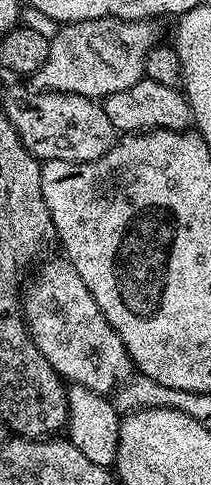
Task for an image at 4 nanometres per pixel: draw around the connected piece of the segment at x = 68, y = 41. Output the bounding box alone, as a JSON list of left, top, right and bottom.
[33,17,157,99]

